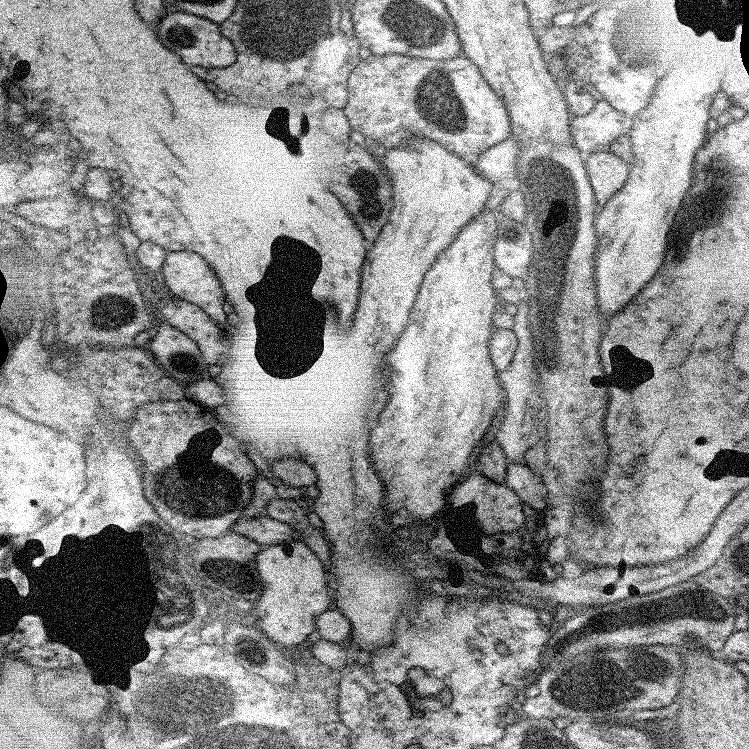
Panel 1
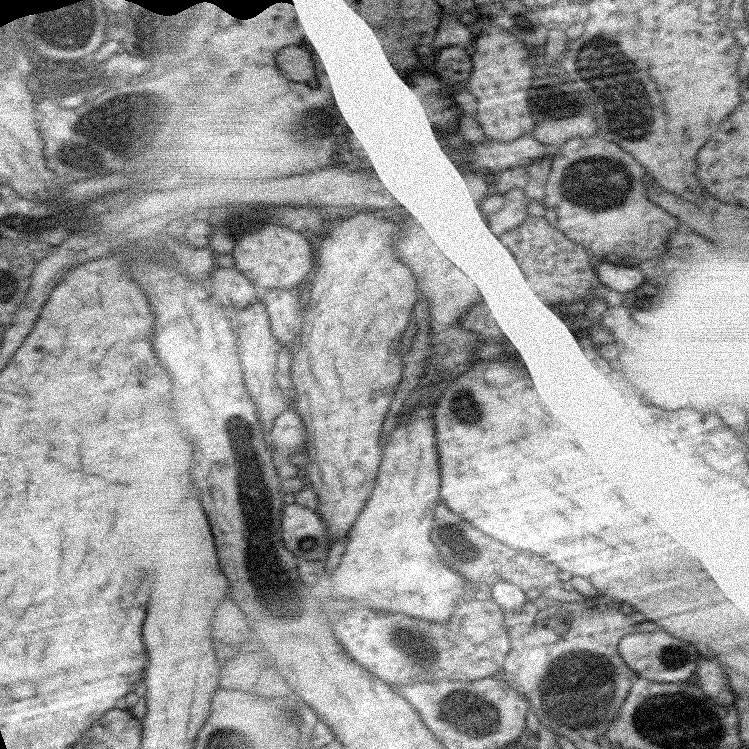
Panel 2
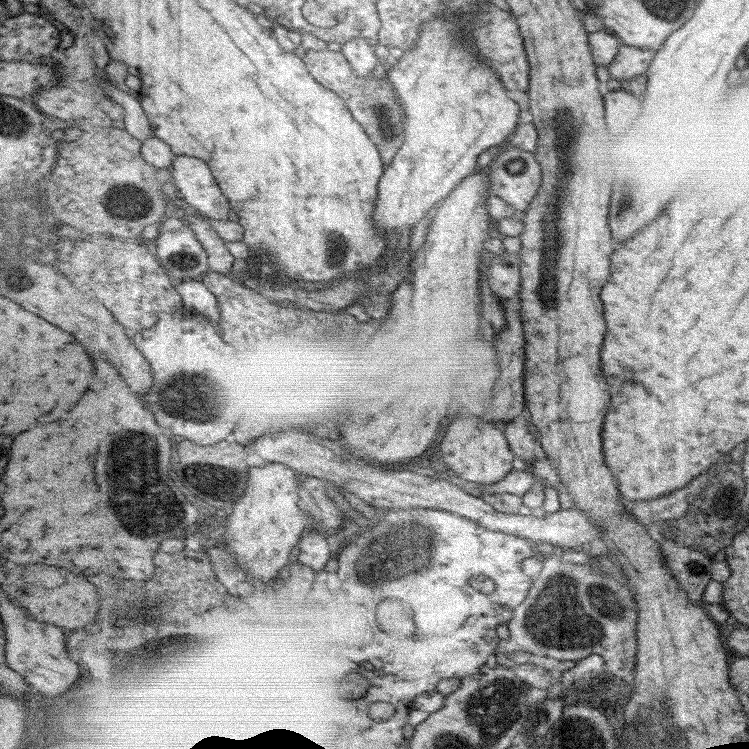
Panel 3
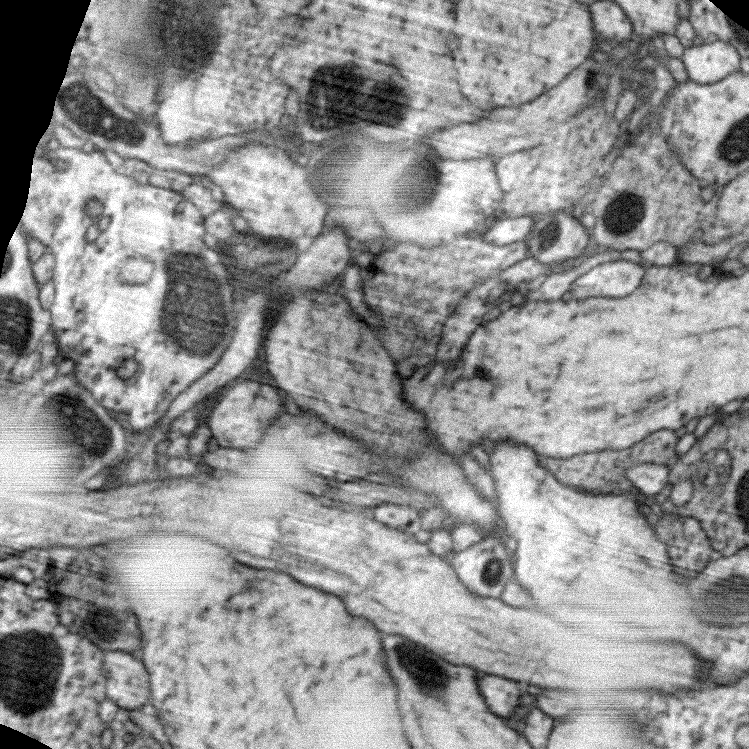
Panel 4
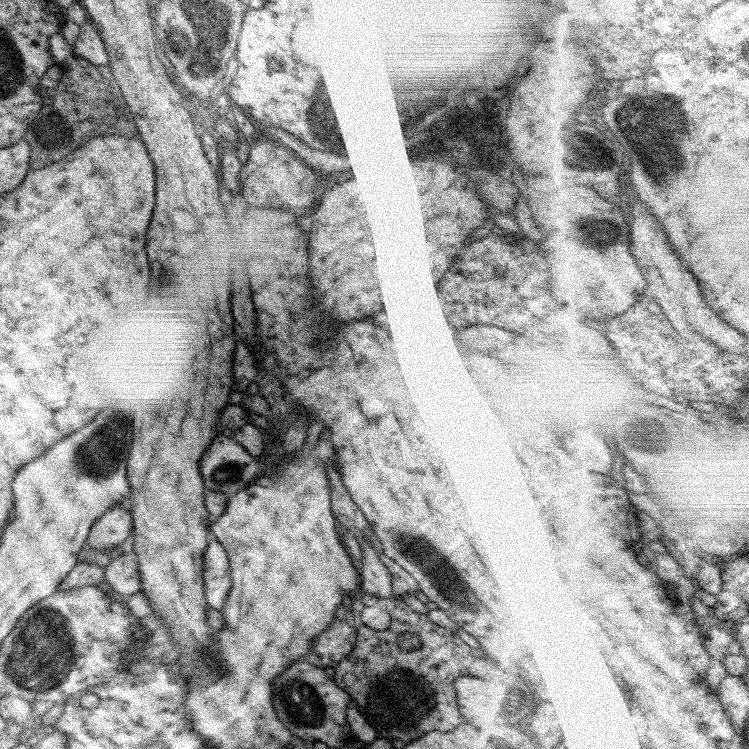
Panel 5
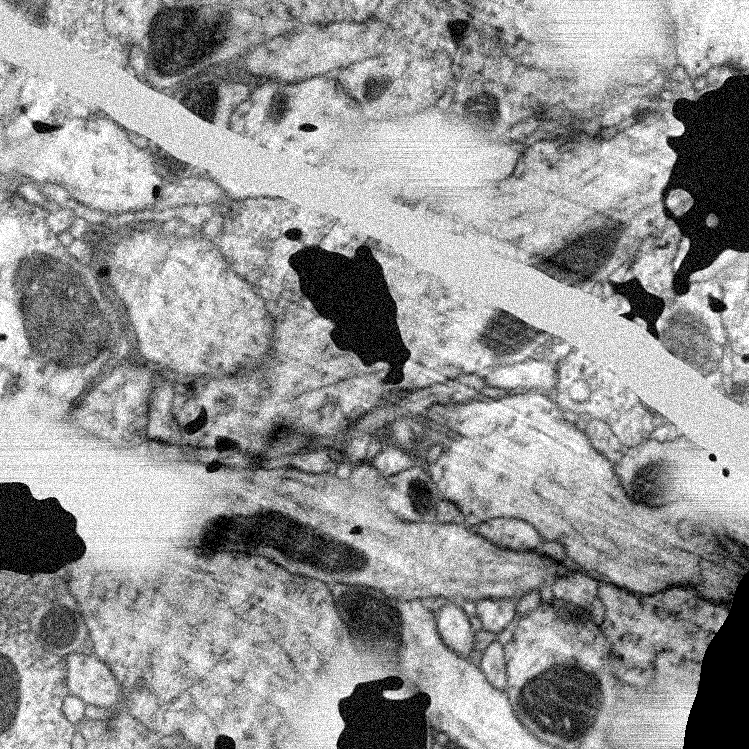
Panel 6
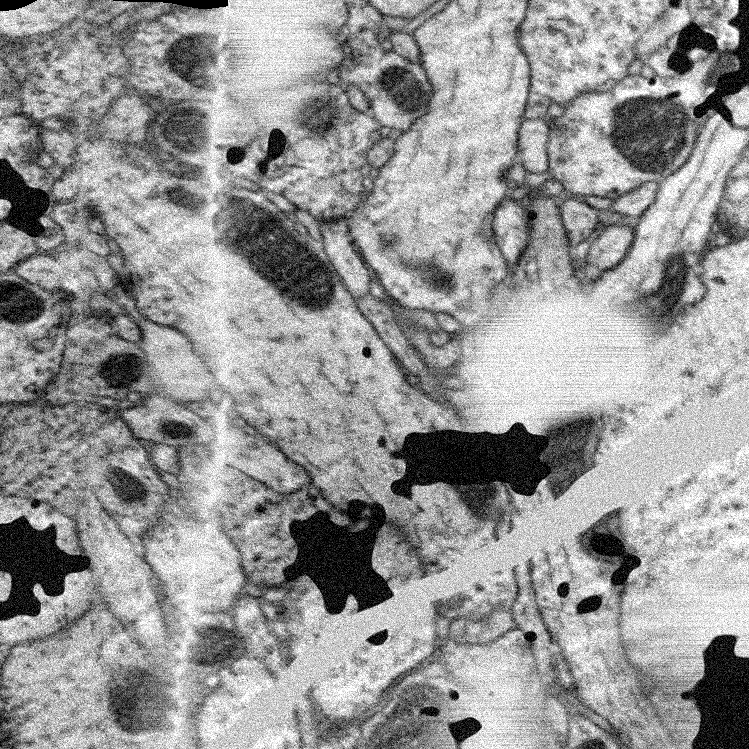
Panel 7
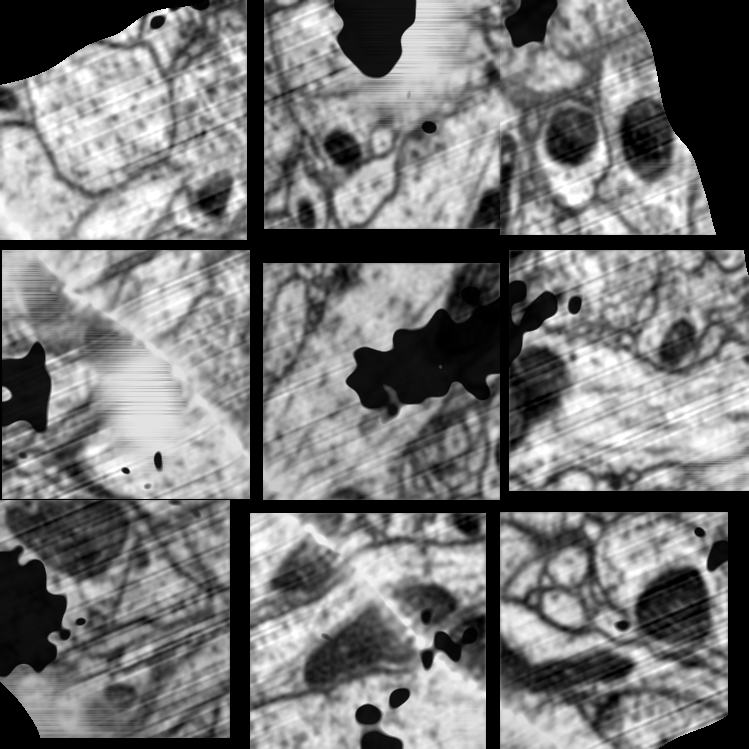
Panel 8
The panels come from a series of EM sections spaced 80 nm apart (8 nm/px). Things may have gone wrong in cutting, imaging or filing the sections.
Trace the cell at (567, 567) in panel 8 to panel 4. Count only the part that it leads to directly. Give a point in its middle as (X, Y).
(561, 705)

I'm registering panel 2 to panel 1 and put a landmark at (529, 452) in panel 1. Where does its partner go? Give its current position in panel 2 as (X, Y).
(239, 330)

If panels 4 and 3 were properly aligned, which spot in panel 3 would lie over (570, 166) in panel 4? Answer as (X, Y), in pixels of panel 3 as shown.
(108, 269)

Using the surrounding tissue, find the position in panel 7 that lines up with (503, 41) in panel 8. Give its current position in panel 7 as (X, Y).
(69, 166)

